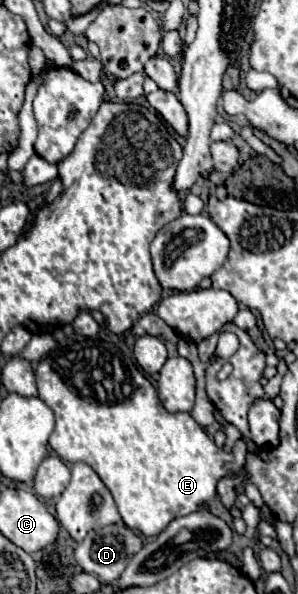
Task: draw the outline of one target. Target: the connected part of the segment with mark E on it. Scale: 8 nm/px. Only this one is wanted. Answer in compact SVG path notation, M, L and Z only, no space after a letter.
M86 336L68 338L38 364L36 384L38 398L42 398L56 416L56 428L50 436L52 450L64 462L88 464L112 492L124 524L146 538L164 532L174 518L188 516L200 506L210 506L218 496L216 484L224 476L236 476L246 464L248 446L242 438L230 452L216 450L204 428L200 428L190 414L170 414L160 406L154 386L112 342Z

